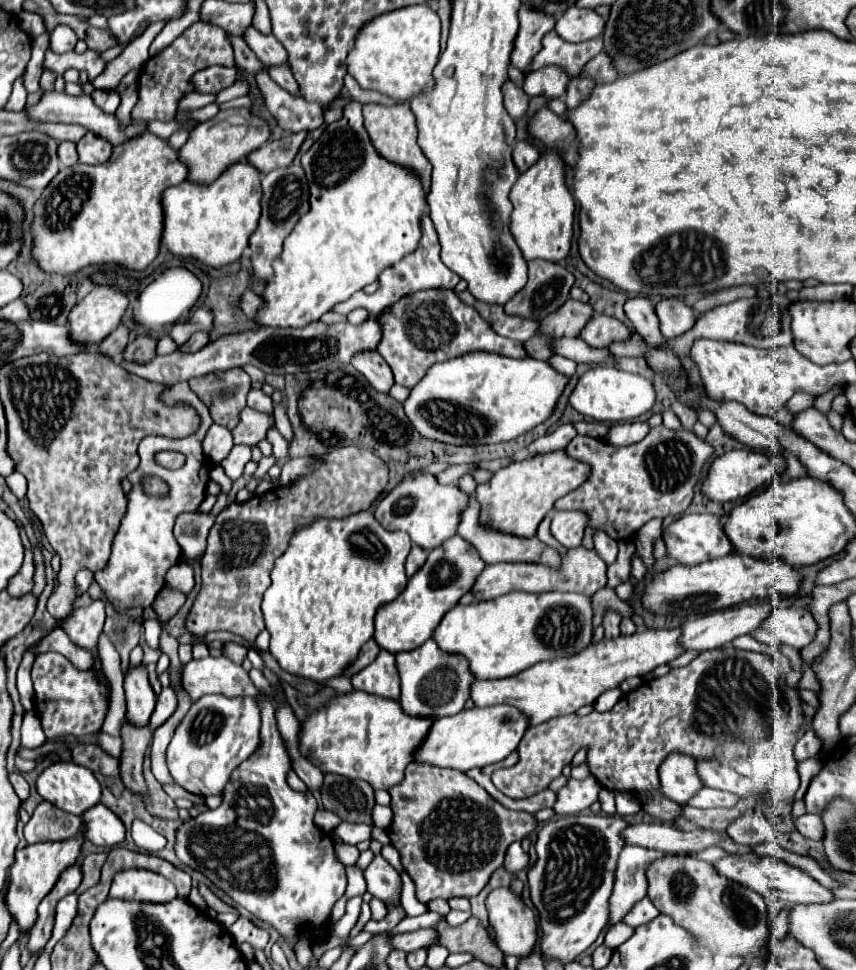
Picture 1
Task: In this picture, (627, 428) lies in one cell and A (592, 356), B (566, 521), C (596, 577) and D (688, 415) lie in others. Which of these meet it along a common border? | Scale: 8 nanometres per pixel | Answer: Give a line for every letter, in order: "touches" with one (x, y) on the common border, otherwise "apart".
A: apart
B: apart
C: apart
D: apart

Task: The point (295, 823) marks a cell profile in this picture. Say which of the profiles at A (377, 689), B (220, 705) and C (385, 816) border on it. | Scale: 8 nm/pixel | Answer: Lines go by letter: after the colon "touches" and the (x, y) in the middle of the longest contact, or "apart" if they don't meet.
A: apart
B: touches (256, 749)
C: apart

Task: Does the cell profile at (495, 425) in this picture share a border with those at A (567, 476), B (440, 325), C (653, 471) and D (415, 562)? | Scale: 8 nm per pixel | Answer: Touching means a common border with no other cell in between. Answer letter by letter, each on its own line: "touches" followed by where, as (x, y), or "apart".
A: apart
B: touches (462, 355)
C: apart
D: apart

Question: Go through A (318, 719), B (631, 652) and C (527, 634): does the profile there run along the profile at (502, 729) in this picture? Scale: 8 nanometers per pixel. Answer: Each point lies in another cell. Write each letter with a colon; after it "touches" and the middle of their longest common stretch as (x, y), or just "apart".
A: touches (421, 741)
B: touches (510, 706)
C: apart

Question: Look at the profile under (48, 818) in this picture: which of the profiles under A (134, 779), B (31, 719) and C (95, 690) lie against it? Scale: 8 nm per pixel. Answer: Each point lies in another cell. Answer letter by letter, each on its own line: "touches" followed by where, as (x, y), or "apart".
A: apart
B: apart
C: apart

